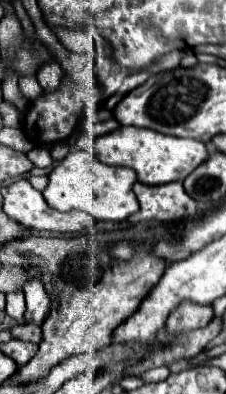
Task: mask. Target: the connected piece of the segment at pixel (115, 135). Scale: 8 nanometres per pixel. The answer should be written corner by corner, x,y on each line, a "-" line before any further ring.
118,127
112,133
94,139
94,155
106,165
122,165
136,171
138,181
144,185
164,185
172,181
184,181
200,163
208,159
208,147
196,139
180,139
162,135
152,129

